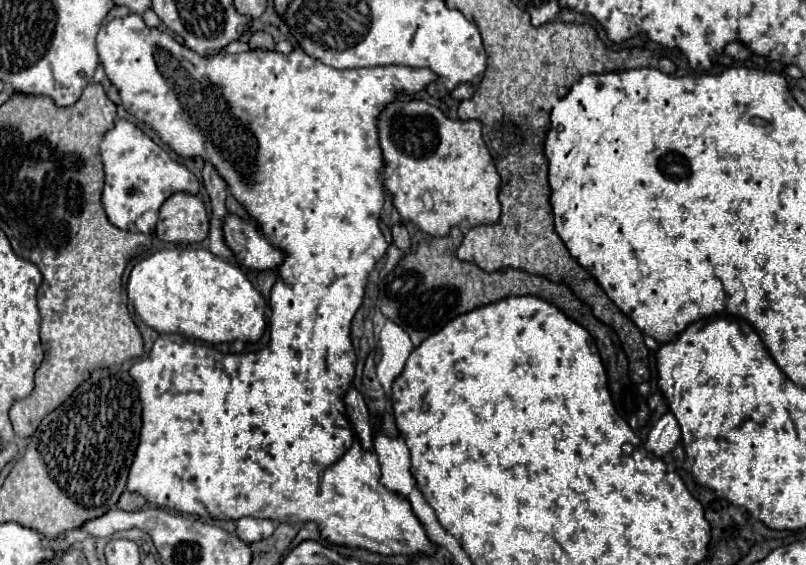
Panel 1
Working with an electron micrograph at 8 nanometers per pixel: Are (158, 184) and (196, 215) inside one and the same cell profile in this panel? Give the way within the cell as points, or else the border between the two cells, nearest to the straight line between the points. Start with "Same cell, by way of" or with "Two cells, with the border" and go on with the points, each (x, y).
Two cells, with the border (154, 236), (159, 220), (160, 208), (172, 194), (187, 192), (188, 194), (199, 195)

